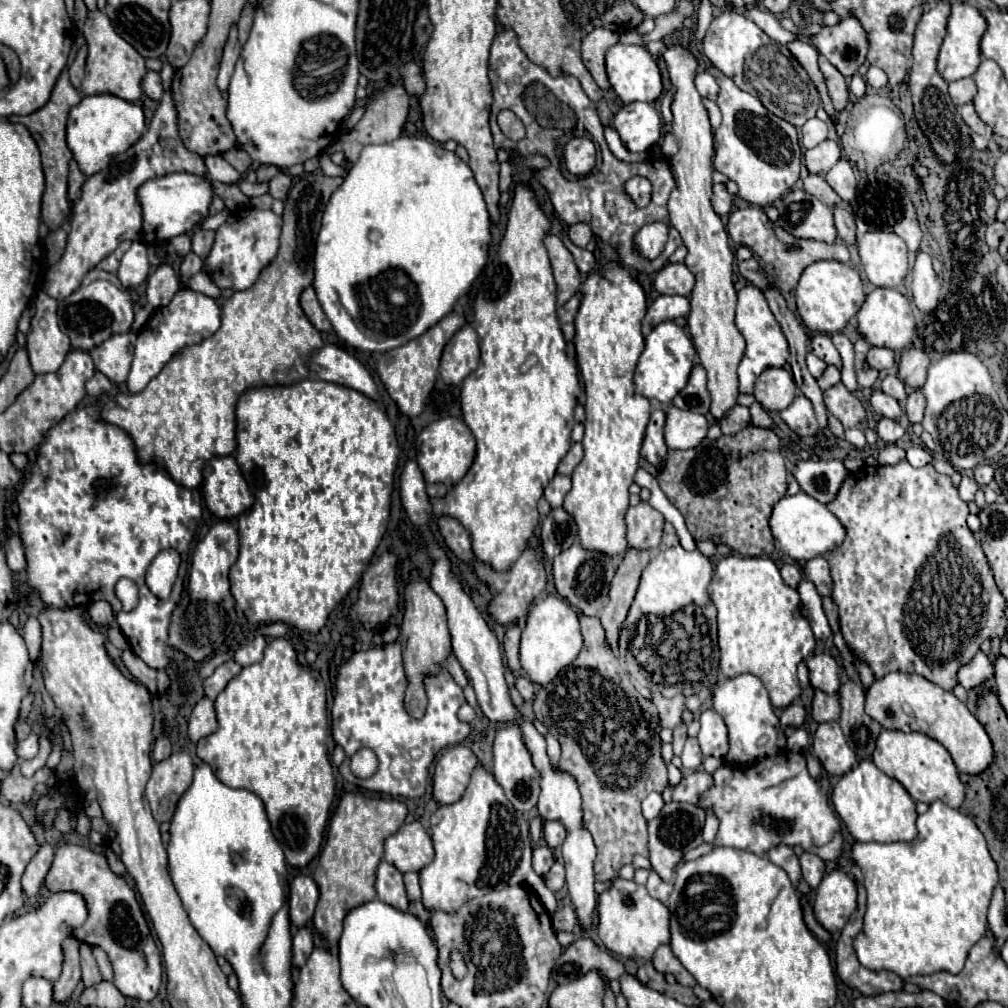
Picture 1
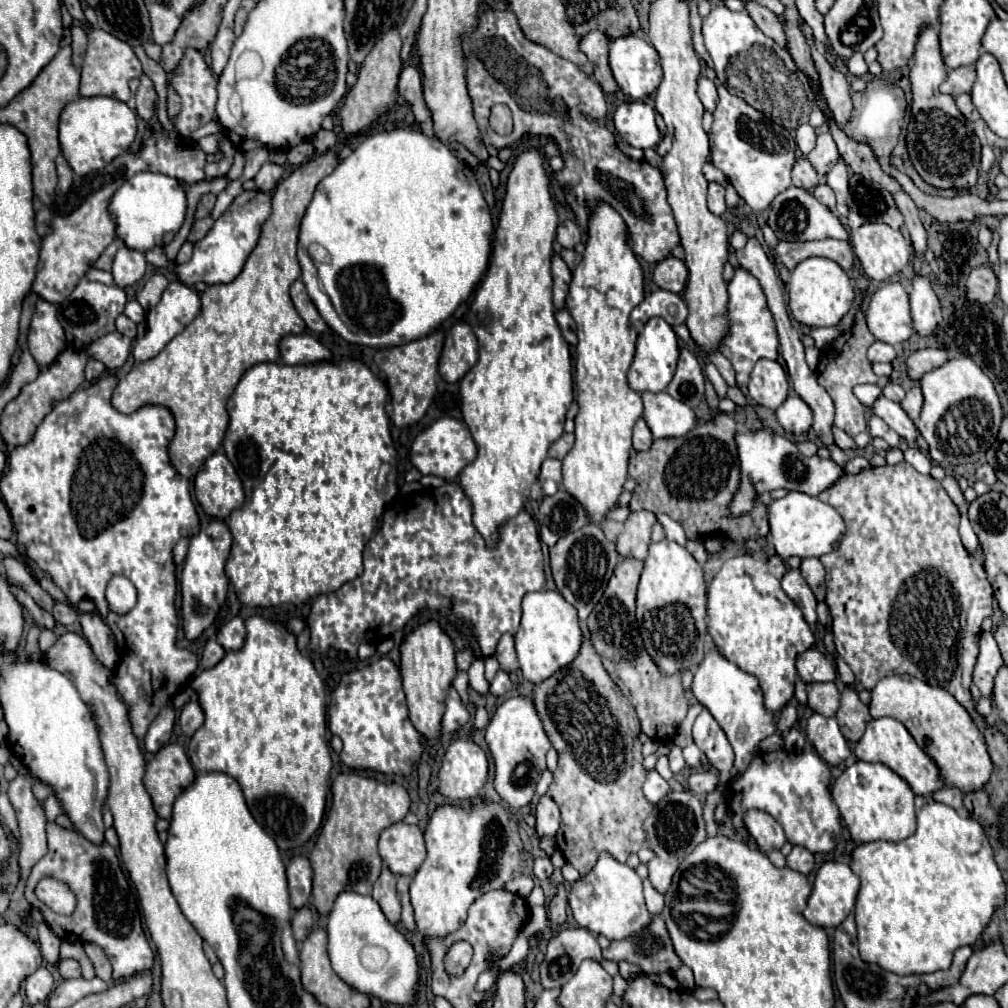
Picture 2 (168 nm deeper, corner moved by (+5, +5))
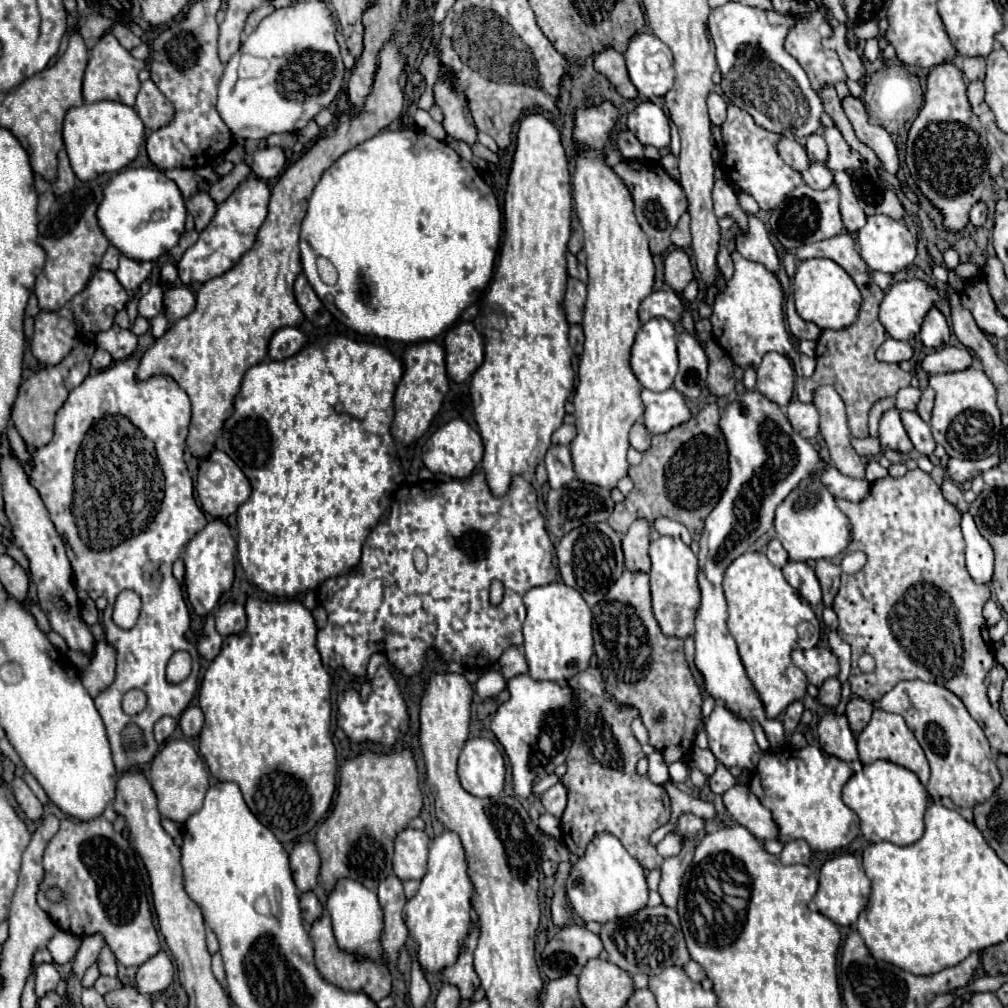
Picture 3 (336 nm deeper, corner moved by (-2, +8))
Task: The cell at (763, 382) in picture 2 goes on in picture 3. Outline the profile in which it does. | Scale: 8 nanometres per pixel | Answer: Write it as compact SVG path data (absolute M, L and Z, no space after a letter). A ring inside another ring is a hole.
M767 352L757 370L757 390L779 406L787 406L793 396L795 370L779 352Z

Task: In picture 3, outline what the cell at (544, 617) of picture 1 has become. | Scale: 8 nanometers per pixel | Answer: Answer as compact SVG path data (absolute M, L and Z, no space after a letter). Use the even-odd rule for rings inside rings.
M551 582L547 586L531 588L525 594L527 620L523 624L523 652L529 664L529 676L533 680L563 682L583 672L593 656L591 636L591 608L573 588Z

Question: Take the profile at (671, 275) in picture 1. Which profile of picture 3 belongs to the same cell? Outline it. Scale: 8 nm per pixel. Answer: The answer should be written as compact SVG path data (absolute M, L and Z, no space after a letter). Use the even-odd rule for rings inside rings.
M675 248L667 258L665 258L665 282L675 290L675 292L683 292L683 288L689 284L689 280L693 278L693 266L689 262L689 256Z

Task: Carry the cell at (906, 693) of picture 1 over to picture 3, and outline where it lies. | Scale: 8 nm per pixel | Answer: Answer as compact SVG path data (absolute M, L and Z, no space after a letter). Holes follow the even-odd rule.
M923 680L899 682L877 702L877 706L885 712L901 714L913 730L931 766L931 780L927 784L931 796L947 796L957 806L973 808L987 800L1001 784L1001 774L991 760L993 754L981 726L969 716L965 704L945 686Z

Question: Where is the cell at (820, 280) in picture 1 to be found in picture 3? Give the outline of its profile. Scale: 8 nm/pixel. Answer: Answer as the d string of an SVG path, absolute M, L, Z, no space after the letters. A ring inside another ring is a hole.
M829 258L803 260L797 266L793 290L795 290L797 314L803 320L813 322L823 330L825 328L831 328L831 330L845 328L847 324L855 322L855 316L861 308L861 292L859 292L857 284L837 262L833 262Z

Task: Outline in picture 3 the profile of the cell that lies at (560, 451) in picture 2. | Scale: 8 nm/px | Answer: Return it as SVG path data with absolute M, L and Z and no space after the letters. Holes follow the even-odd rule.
M563 424L561 428L557 428L557 430L553 432L553 444L569 446L569 444L571 444L571 440L573 440L575 436L577 436L575 426L571 426L571 424Z

